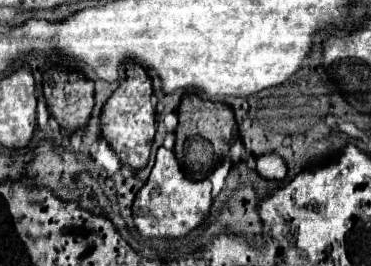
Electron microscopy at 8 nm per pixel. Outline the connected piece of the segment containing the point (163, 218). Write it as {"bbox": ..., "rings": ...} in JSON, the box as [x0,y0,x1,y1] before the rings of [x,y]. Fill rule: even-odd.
{"bbox":[134,147,212,237],"rings":[[[166,147],[158,149],[156,165],[146,181],[146,185],[138,191],[134,201],[134,221],[144,237],[182,237],[196,229],[200,221],[210,211],[212,205],[212,183],[206,181],[190,181],[180,169],[180,163],[176,161],[174,153]]]}

